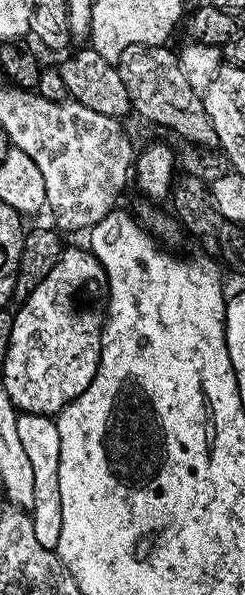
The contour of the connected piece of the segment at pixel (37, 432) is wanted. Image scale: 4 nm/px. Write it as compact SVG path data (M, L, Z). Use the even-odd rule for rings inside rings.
M28 412L16 415L17 439L29 457L33 469L33 506L29 515L33 522L33 534L41 546L55 550L61 542L61 434L59 425L52 417L38 416Z

